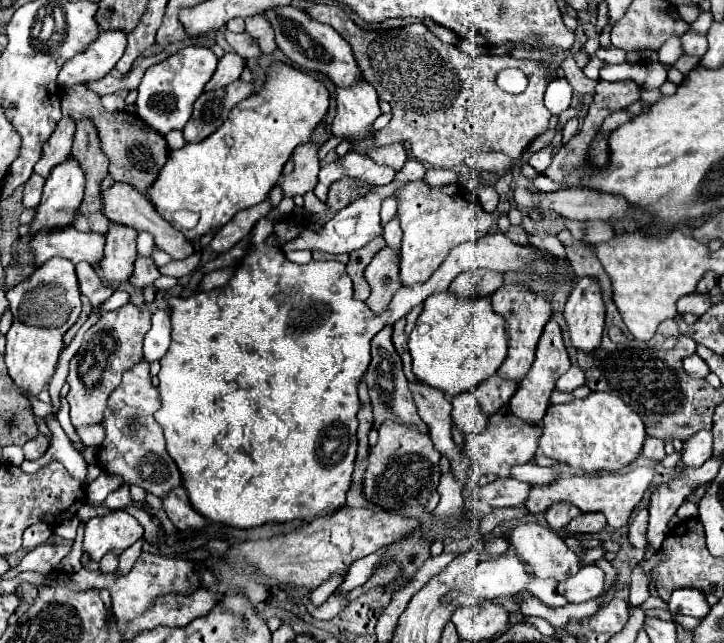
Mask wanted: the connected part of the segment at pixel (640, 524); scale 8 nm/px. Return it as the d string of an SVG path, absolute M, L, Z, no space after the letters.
M640 509L630 525L630 543L636 549L644 549L644 531L648 525L648 509Z

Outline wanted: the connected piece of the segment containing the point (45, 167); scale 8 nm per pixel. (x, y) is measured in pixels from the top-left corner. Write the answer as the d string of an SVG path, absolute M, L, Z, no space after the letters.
M62 117L50 135L50 139L42 147L42 157L34 165L34 173L48 177L52 167L64 159L70 157L72 149L72 139L74 139L74 119L72 117Z

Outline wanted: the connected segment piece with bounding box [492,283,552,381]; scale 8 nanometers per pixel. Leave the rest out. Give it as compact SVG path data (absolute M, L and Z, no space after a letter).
M510 283L500 287L494 295L492 295L492 305L496 307L498 313L504 313L506 317L506 331L508 331L508 357L500 367L500 375L502 377L514 377L516 381L520 381L530 365L534 363L534 353L536 353L536 345L538 339L544 331L544 325L552 319L552 305L548 297L536 295L534 291L530 291L524 285L518 283Z

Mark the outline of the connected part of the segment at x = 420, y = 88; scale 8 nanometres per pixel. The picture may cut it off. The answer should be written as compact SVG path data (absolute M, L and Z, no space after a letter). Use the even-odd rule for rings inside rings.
M314 5L308 9L308 13L320 21L332 25L352 47L354 59L368 83L378 91L378 97L382 101L388 101L392 105L392 119L390 123L376 131L374 137L368 137L366 141L356 141L352 149L356 153L366 153L372 147L388 147L392 143L406 143L410 147L410 153L414 159L442 167L442 169L452 169L462 165L462 161L472 155L472 153L490 153L490 151L500 151L518 161L526 147L540 135L548 131L550 123L550 111L544 105L544 91L548 83L554 79L554 73L548 63L542 63L530 59L516 59L512 55L478 55L470 57L464 53L460 47L442 43L424 23L410 23L400 29L386 29L386 31L366 31L358 27L344 7L340 5ZM506 67L516 67L526 73L528 77L528 89L524 93L506 93L496 85L496 75L506 69Z

